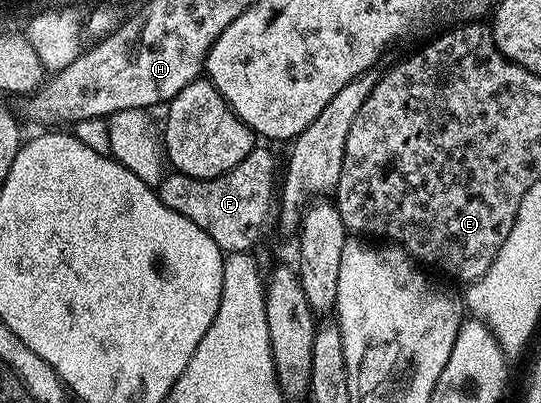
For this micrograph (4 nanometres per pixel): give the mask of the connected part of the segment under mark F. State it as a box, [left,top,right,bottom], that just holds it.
[159,147,275,254]

